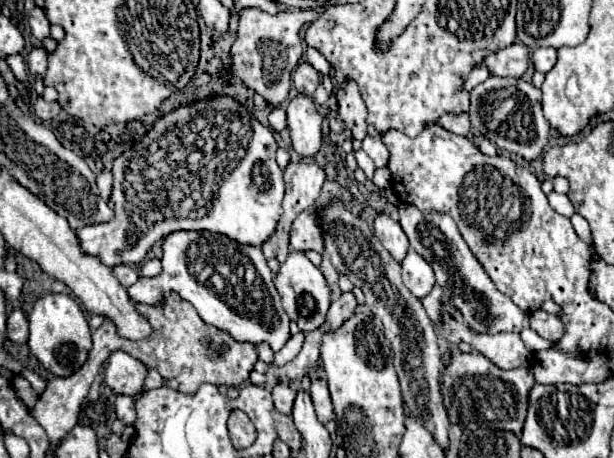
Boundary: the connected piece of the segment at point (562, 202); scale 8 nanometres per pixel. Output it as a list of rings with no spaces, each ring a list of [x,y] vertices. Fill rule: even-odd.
[[[551,193],[549,195],[549,203],[551,203],[551,207],[559,213],[559,215],[565,215],[565,217],[571,217],[575,211],[573,211],[573,205],[571,205],[571,201],[565,197],[565,195],[559,195],[559,193]]]

